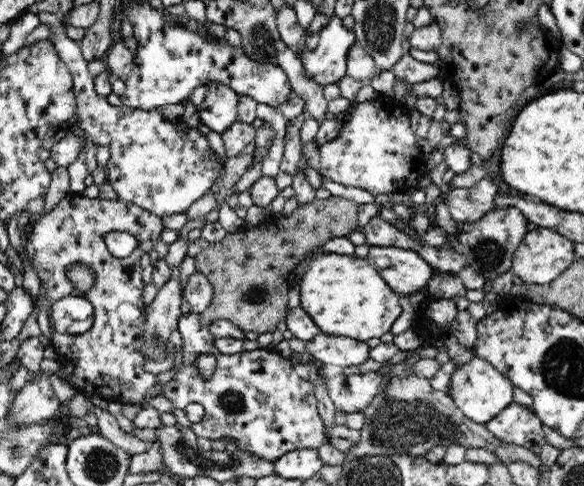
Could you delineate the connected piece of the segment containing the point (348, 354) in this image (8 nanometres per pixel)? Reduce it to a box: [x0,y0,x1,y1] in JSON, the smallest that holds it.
[305,332,370,365]

